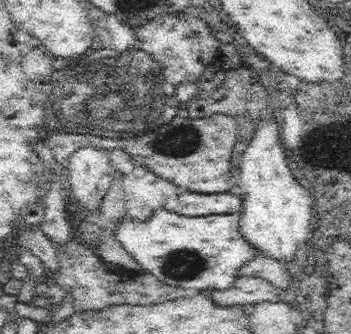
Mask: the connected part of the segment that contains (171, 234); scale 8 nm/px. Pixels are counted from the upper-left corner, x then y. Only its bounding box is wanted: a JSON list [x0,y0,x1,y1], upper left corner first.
[114,208,257,291]

